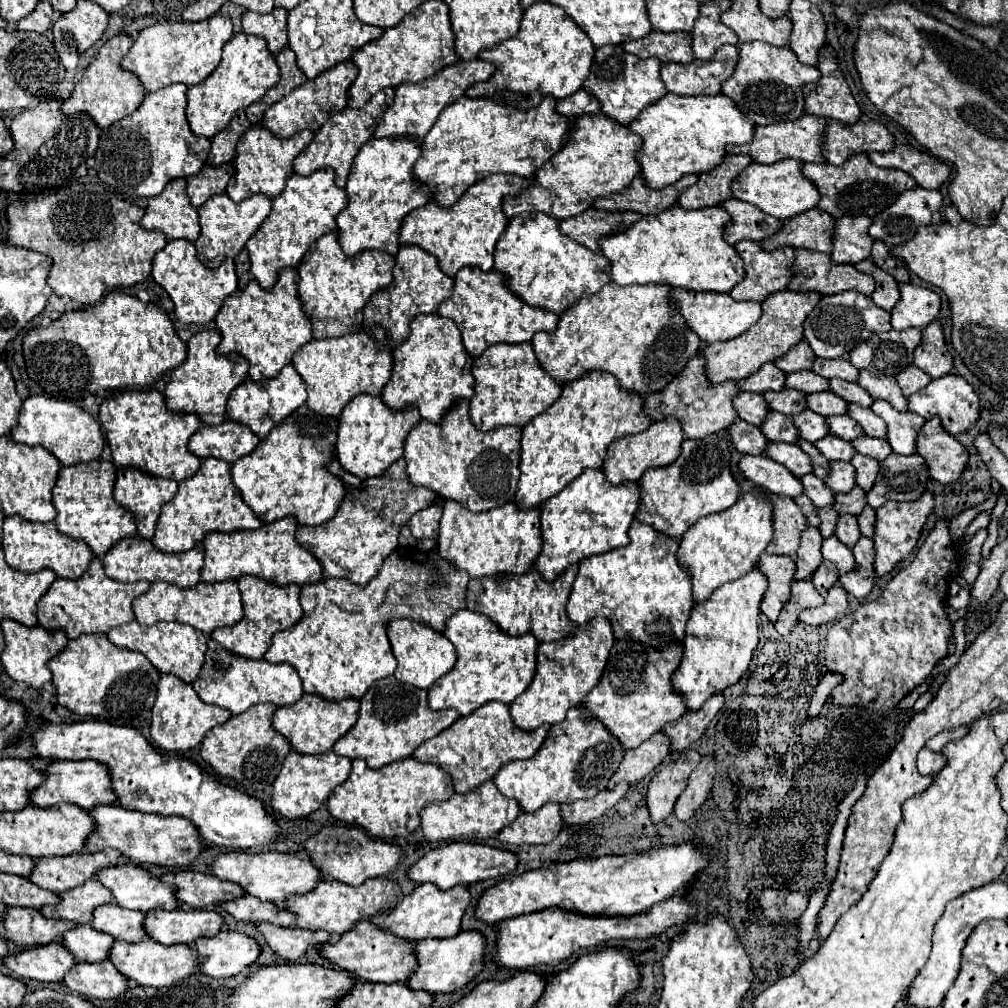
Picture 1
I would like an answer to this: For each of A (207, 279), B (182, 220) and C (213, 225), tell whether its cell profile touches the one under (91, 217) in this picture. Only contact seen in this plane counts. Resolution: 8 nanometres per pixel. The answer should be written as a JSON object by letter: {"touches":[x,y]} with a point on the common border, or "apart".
{"A":{"touches":[153,258]},"B":{"touches":[151,229]},"C":"apart"}

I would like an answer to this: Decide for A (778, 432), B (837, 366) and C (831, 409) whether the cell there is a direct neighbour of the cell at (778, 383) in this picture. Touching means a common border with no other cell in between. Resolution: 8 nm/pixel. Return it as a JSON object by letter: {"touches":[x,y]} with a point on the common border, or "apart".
{"A":"apart","B":"apart","C":"apart"}

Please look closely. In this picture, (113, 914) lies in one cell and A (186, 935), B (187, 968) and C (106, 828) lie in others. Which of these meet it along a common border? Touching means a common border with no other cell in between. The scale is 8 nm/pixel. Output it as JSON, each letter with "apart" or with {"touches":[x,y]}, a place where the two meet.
{"A":{"touches":[144,925]},"B":{"touches":[131,942]},"C":"apart"}

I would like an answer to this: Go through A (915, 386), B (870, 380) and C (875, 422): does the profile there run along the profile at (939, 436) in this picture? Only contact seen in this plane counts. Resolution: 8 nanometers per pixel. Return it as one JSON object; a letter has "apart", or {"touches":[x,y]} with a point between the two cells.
{"A":"apart","B":"apart","C":"apart"}

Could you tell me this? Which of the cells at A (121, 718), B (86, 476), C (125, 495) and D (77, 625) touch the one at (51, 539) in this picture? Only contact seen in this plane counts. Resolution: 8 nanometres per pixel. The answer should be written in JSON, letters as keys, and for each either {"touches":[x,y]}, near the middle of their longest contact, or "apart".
{"A":"apart","B":{"touches":[74,537]},"C":"apart","D":{"touches":[77,577]}}

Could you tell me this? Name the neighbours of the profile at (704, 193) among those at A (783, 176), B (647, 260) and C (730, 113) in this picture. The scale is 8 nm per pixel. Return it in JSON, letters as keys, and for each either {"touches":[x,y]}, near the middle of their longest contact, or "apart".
{"A":{"touches":[737,177]},"B":{"touches":[696,208]},"C":{"touches":[715,166]}}

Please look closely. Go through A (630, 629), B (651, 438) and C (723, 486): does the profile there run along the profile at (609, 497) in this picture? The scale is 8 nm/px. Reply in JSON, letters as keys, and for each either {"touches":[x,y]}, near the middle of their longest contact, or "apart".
{"A":{"touches":[612,549]},"B":{"touches":[613,482]},"C":{"touches":[640,499]}}

